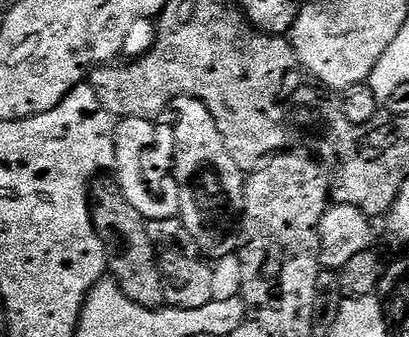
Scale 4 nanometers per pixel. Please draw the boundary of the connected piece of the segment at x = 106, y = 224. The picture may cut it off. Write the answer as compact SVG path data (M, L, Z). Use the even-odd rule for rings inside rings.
M117 184L108 187L97 186L91 198L92 221L98 231L113 233L120 240L124 253L113 256L110 261L110 273L118 282L124 293L134 303L144 305L147 309L158 309L165 304L162 275L156 255L156 246L148 234L148 225L143 216L126 201Z

